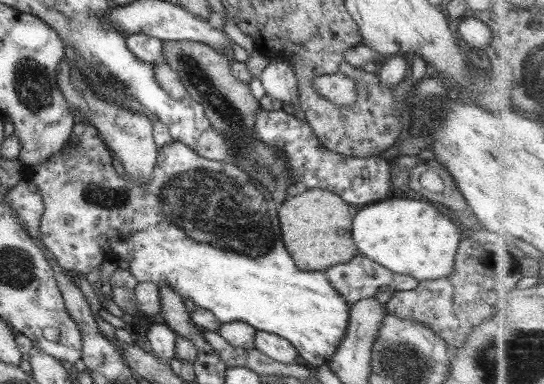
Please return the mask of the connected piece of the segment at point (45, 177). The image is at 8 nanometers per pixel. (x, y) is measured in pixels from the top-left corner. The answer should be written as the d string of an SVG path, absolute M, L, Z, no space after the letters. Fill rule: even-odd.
M86 123L85 131L80 136L79 143L70 146L69 150L64 147L41 164L35 164L33 167L23 166L23 179L31 181L37 187L44 206L39 229L41 231L40 243L45 245L45 248L53 255L54 261L59 267L66 271L77 271L77 273L86 275L104 262L125 261L129 264L128 270L138 283L167 283L184 300L191 299L191 301L195 302L196 307L207 309L207 311L213 313L213 316L221 324L233 321L244 322L251 325L257 332L271 333L289 340L297 350L299 357L303 361L311 363L314 367L329 363L337 348L339 348L341 340L345 338L352 305L346 303L341 294L333 289L333 285L329 283L325 271L301 271L301 269L295 267L293 259L289 257L289 253L287 253L287 249L283 245L279 219L277 219L277 209L275 209L277 205L273 203L273 197L271 197L271 193L267 193L265 187L261 187L257 181L253 181L237 165L229 165L229 163L221 163L221 161L213 161L201 157L193 149L181 142L171 141L159 150L152 179L149 182L145 182L144 187L138 187L127 173L121 177L113 167L113 156L101 139L97 129L91 123Z

